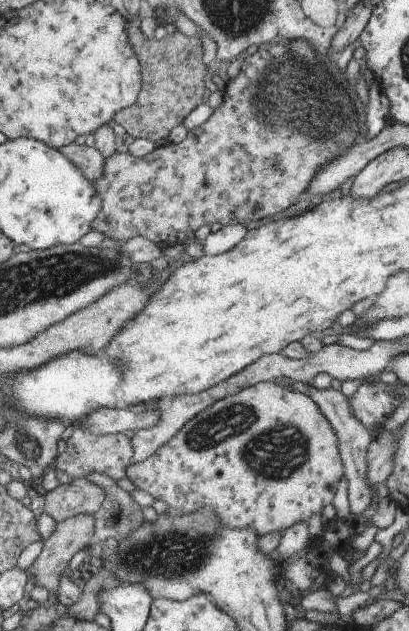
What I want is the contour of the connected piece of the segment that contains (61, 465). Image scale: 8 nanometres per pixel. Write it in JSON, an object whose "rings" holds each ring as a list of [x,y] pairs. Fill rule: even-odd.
{"rings":[[[77,427],[66,441],[66,449],[57,455],[54,466],[58,470],[66,472],[73,479],[84,477],[85,474],[91,474],[91,472],[98,472],[119,482],[126,477],[127,467],[133,462],[133,445],[131,439],[127,438],[125,434],[94,435],[81,427]]]}

